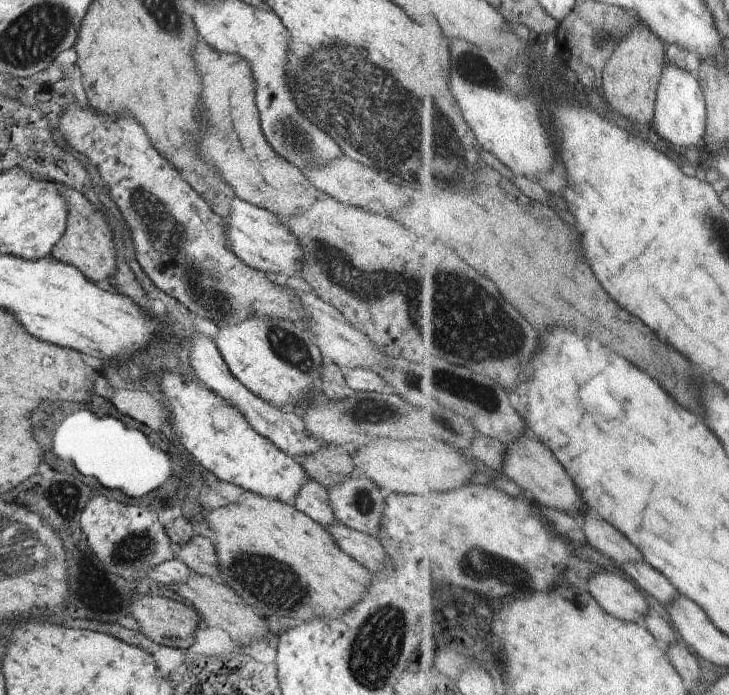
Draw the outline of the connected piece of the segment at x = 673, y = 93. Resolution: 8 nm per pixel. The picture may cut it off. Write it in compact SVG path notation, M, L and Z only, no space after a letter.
M670 64L661 82L653 128L654 132L674 144L688 148L706 141L709 131L709 102L704 83L698 74Z

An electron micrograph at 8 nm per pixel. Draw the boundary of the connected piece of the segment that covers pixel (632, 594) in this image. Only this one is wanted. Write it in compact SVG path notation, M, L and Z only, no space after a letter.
M595 569L589 588L606 610L618 618L642 622L654 613L648 596L643 592L644 588L638 582L624 578L622 574L598 572Z

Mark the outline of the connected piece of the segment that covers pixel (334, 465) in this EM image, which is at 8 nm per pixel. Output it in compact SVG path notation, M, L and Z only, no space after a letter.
M330 443L300 462L310 478L327 490L341 484L346 477L356 474L356 463L345 445Z

